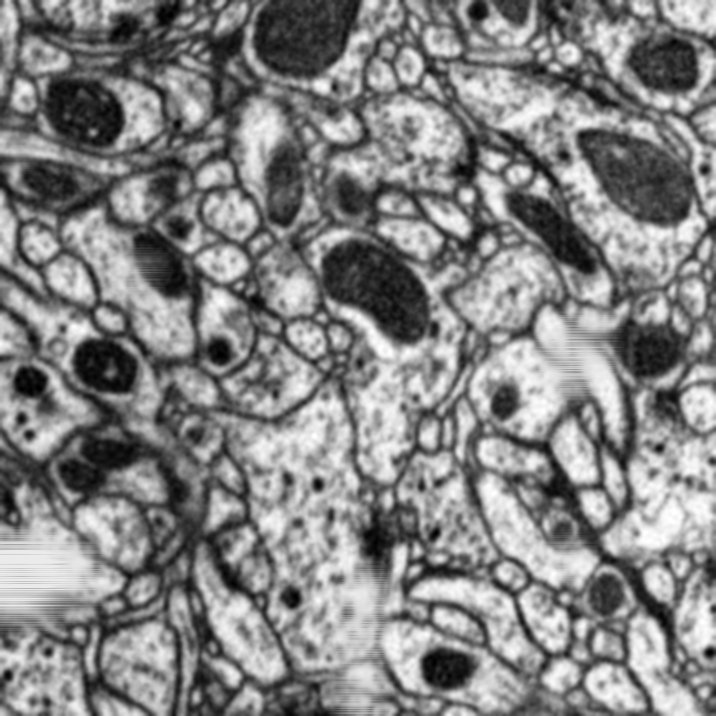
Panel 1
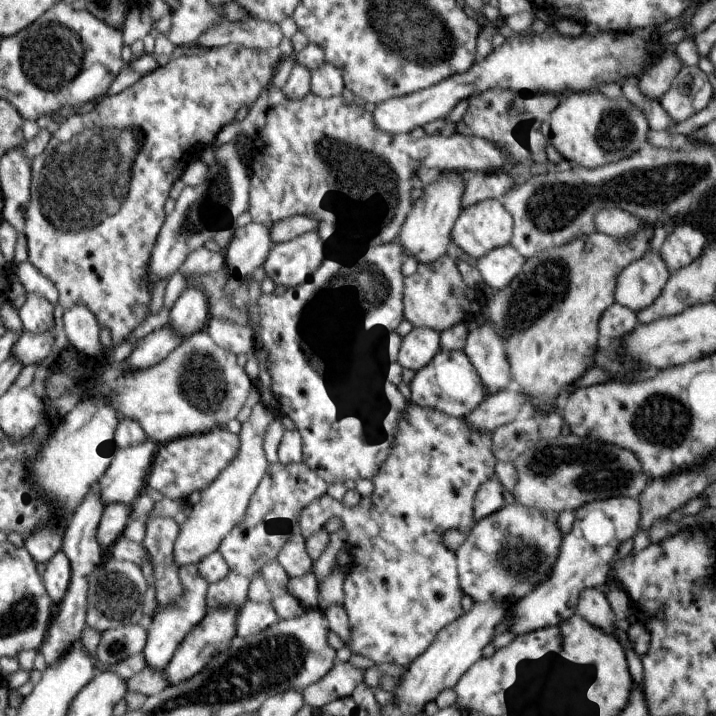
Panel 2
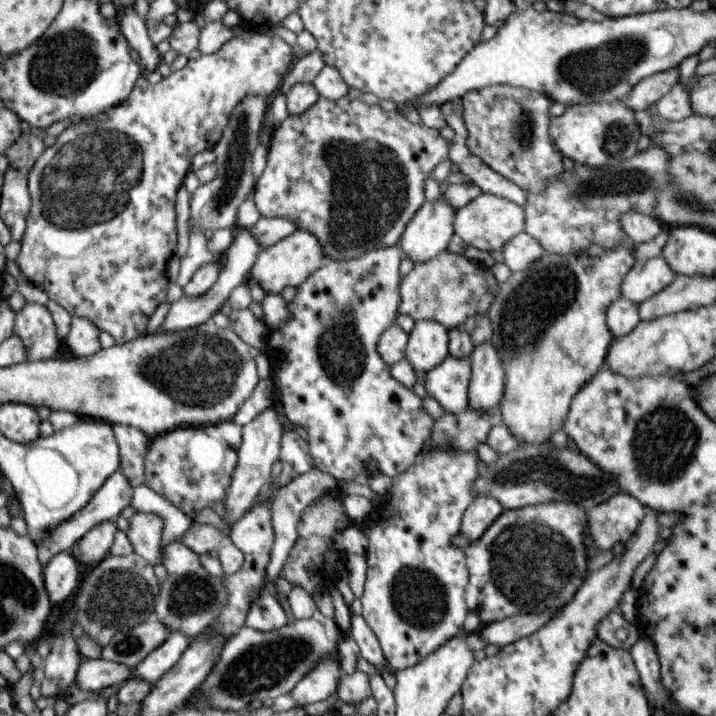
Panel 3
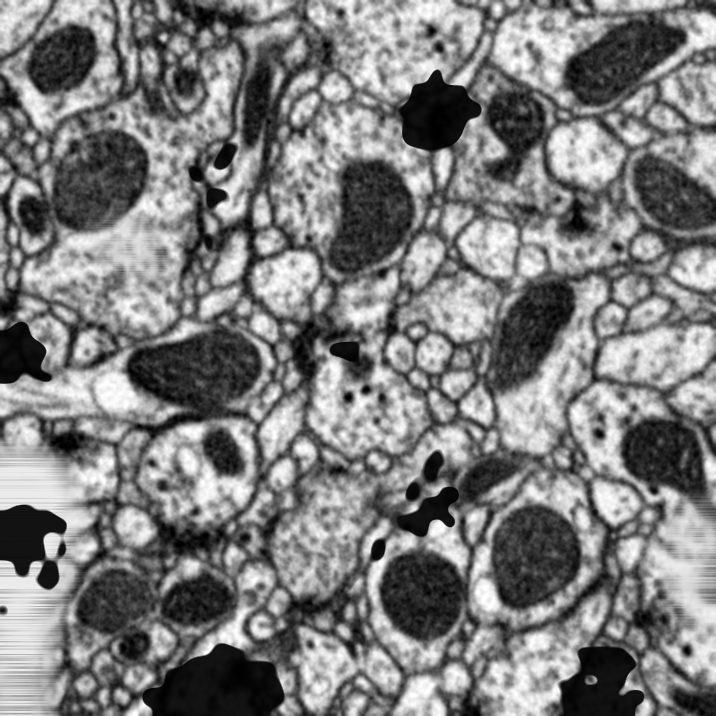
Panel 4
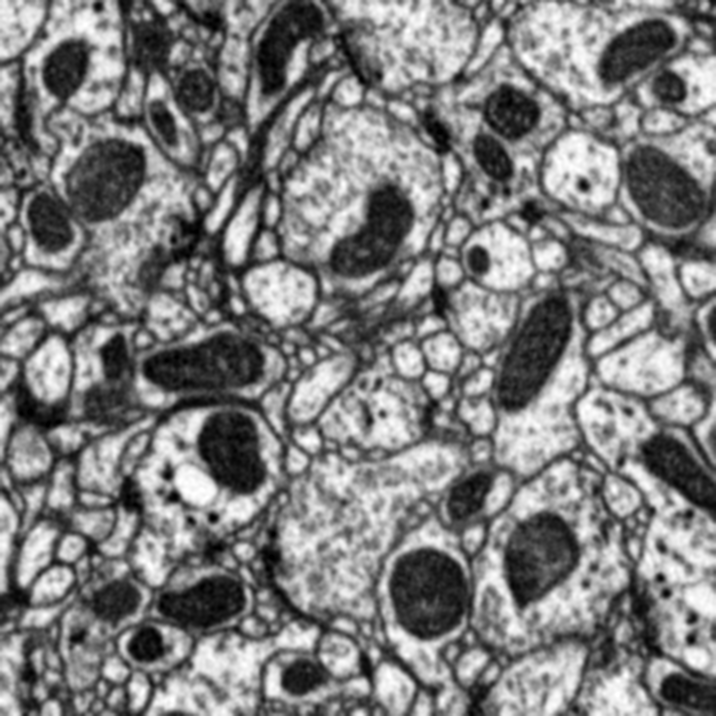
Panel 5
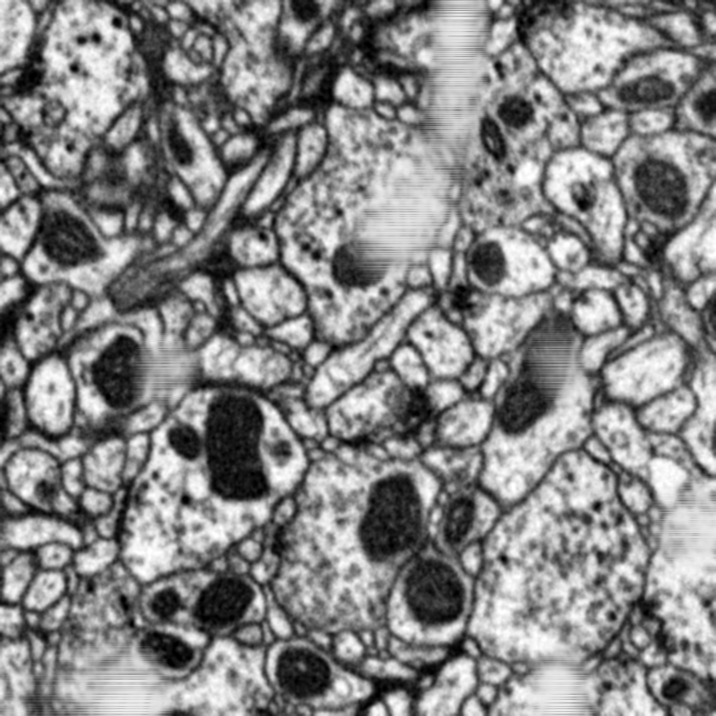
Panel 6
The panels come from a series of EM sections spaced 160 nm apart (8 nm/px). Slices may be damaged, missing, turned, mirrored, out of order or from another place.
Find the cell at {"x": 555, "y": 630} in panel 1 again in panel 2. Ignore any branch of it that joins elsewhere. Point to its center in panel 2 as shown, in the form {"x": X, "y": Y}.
{"x": 173, "y": 623}

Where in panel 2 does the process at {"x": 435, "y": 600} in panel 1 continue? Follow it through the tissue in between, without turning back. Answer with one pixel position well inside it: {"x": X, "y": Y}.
{"x": 214, "y": 634}

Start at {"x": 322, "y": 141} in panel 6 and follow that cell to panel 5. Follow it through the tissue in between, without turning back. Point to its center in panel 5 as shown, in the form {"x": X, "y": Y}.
{"x": 308, "y": 129}

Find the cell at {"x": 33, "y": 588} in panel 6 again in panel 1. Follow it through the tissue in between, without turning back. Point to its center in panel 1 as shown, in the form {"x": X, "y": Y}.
{"x": 656, "y": 580}

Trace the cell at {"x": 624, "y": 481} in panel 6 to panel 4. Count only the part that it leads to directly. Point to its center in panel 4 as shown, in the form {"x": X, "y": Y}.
{"x": 616, "y": 503}

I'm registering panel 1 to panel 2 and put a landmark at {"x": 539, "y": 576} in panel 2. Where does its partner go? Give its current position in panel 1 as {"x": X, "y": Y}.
{"x": 180, "y": 579}

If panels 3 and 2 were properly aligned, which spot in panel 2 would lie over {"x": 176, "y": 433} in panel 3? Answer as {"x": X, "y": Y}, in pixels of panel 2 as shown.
{"x": 179, "y": 434}

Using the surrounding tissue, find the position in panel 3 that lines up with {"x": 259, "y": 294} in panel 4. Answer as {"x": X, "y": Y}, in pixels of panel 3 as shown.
{"x": 254, "y": 288}

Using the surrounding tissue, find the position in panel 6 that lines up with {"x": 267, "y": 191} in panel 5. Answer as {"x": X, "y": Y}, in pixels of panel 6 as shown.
{"x": 267, "y": 191}

